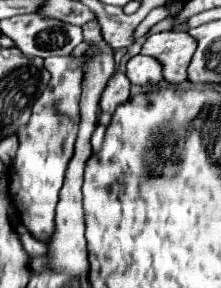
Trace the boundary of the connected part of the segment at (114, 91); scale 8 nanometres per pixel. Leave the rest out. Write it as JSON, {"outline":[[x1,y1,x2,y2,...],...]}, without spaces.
{"outline":[[117,71,109,79,109,83,107,83,107,87,105,87,103,95,101,95,101,111,113,113,117,109,117,105,125,103,129,99,129,87,131,85,129,85,129,79,125,77,125,73]]}

